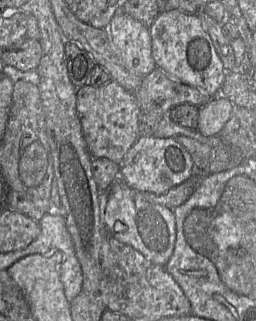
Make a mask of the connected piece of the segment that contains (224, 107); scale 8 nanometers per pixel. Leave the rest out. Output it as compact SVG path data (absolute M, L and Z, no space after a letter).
M215 95L200 107L197 131L203 136L216 136L232 115L234 104L223 95Z

